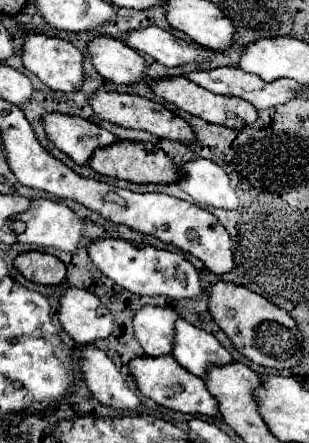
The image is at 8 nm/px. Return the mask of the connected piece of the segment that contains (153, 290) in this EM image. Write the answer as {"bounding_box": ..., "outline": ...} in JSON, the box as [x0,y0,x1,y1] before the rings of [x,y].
{"bounding_box":[88,239,202,299],"outline":[[[94,239],[88,245],[88,255],[106,277],[130,293],[164,295],[168,299],[196,299],[202,293],[198,271],[182,253],[156,249],[148,243],[134,245],[126,239]]]}

